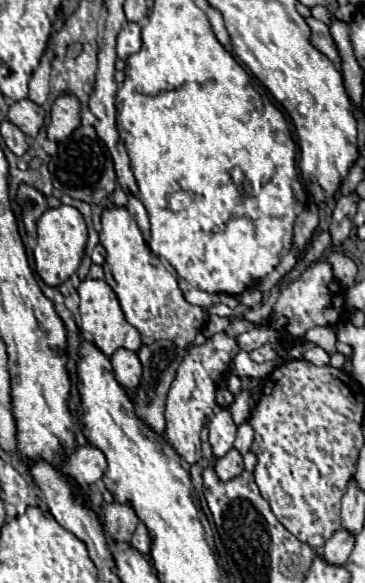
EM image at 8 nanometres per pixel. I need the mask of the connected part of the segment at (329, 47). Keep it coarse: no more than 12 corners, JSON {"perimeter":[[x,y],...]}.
{"perimeter":[[314,17],[306,19],[312,43],[336,67],[342,59],[330,35],[330,27]]}

